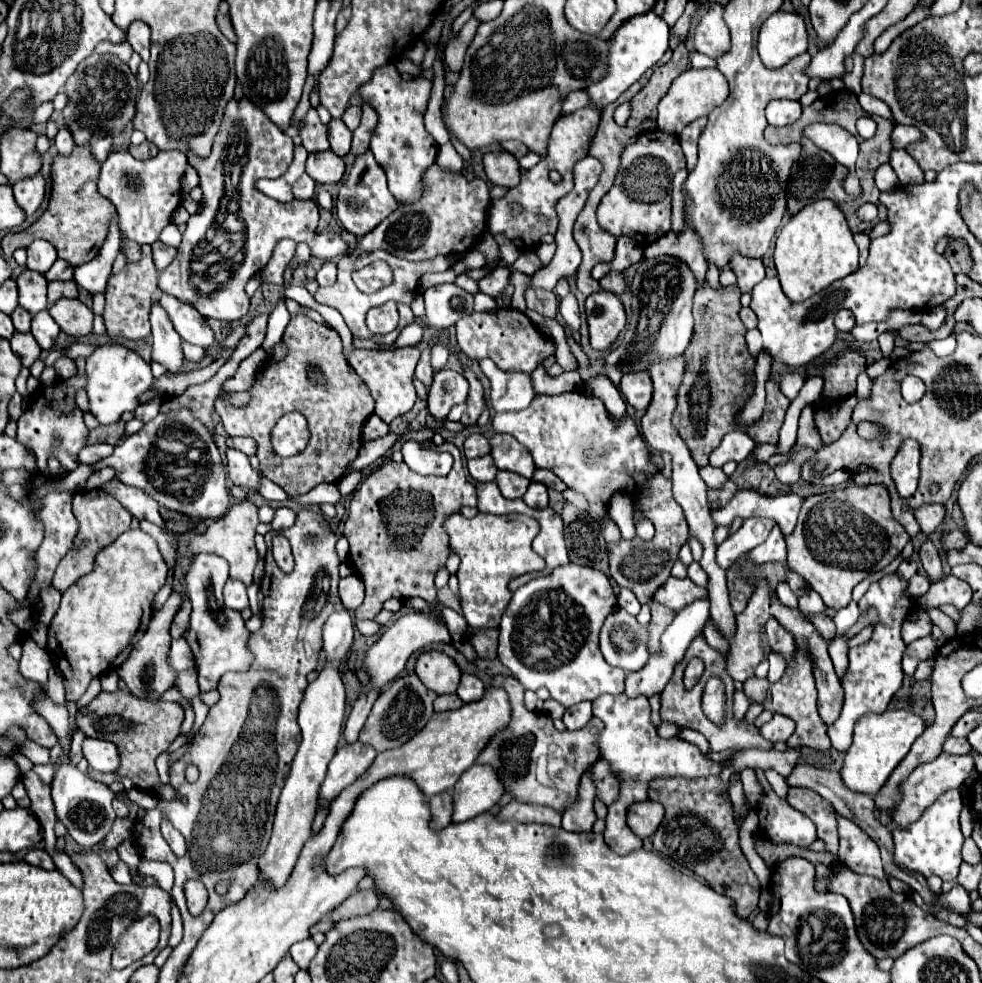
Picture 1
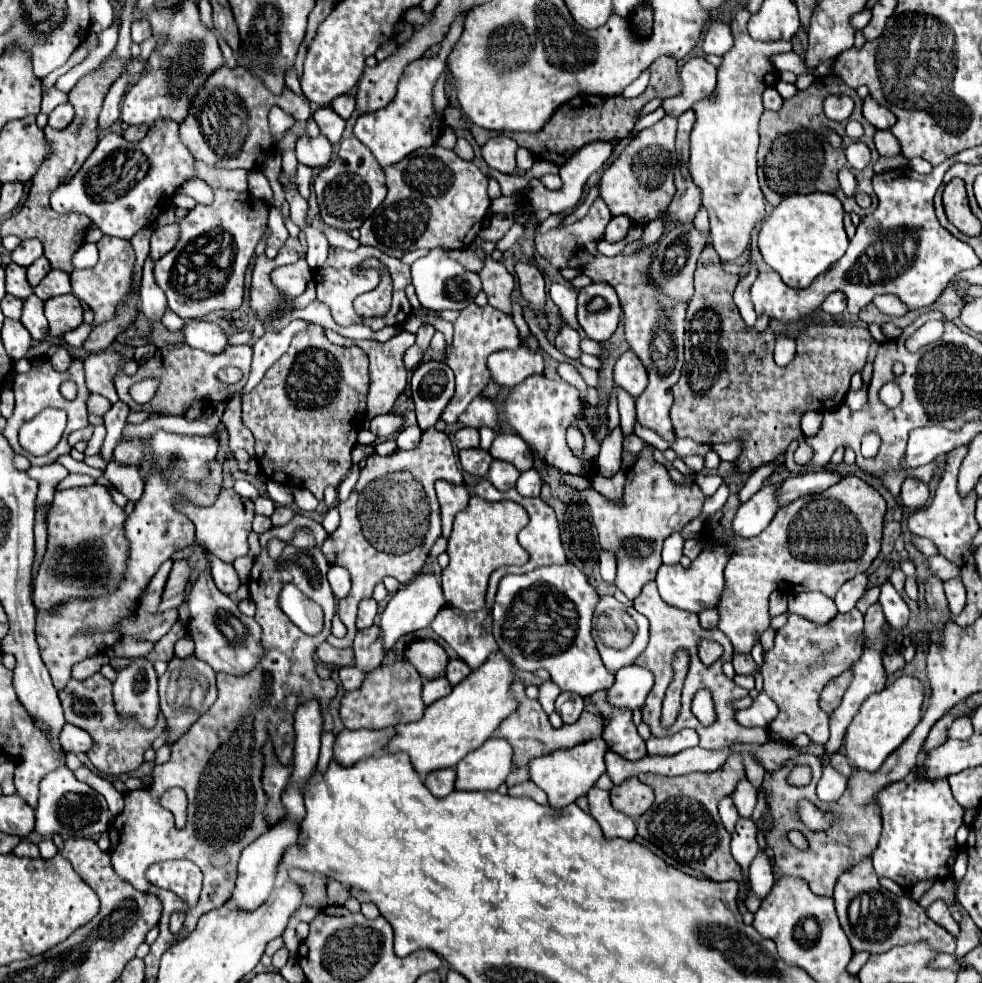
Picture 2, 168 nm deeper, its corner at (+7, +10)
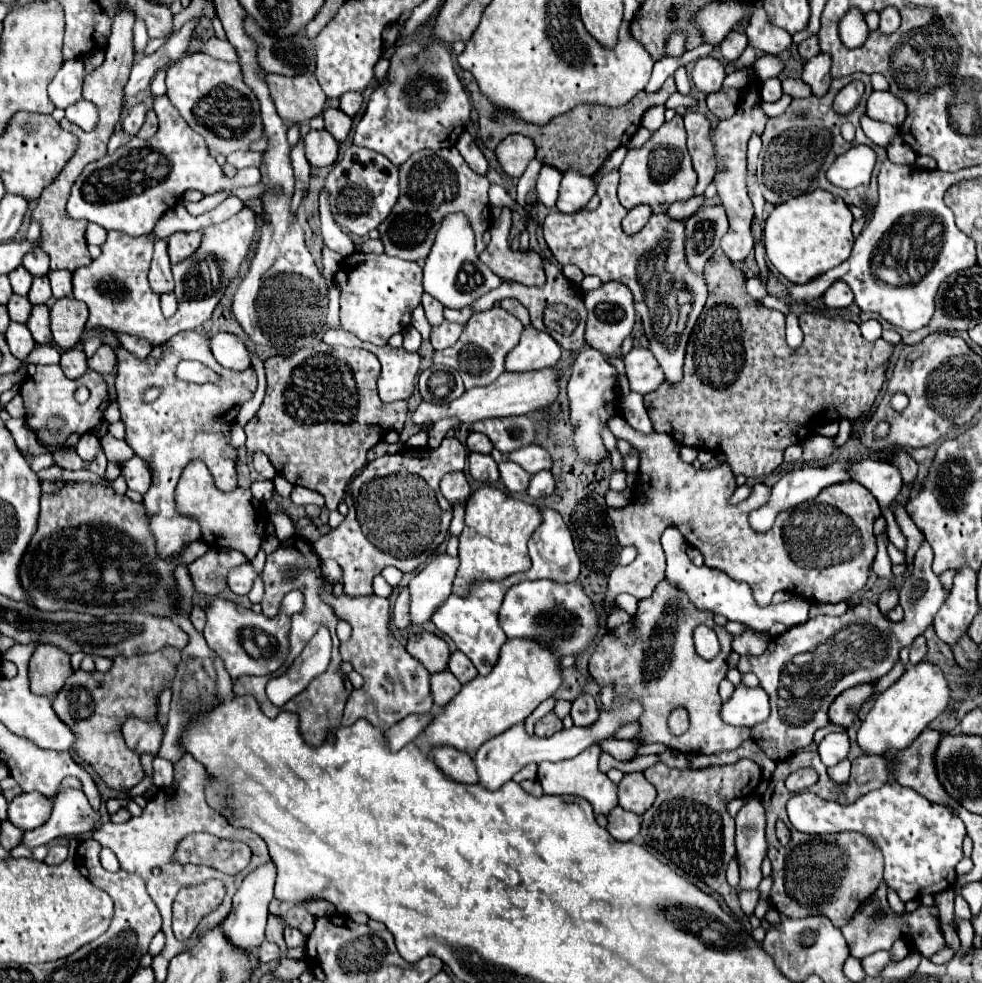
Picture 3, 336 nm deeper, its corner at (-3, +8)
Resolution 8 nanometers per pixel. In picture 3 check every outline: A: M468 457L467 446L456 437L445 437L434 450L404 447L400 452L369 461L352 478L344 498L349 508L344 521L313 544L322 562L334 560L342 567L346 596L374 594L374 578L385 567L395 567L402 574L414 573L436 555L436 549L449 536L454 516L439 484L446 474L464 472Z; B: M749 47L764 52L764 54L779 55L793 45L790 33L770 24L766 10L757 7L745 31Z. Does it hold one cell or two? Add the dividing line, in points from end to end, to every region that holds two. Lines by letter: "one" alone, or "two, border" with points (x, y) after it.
A: one
B: one

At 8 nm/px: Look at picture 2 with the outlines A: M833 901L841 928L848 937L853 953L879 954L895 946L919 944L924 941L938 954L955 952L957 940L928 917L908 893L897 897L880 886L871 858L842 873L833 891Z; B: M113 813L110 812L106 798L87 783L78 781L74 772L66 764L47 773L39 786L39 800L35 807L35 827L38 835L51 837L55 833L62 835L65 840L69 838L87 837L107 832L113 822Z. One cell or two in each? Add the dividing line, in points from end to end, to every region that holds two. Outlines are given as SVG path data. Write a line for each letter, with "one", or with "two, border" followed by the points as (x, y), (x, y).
A: one
B: one

